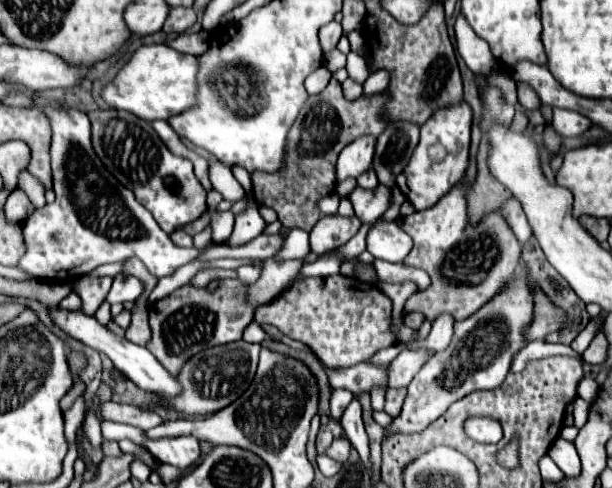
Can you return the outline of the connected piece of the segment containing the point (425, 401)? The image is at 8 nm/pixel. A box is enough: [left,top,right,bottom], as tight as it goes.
[385,271,533,433]

